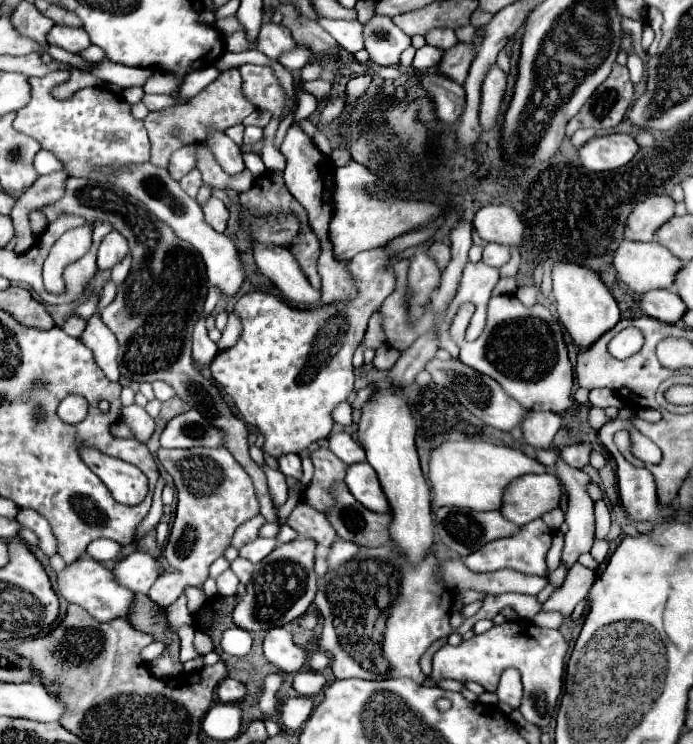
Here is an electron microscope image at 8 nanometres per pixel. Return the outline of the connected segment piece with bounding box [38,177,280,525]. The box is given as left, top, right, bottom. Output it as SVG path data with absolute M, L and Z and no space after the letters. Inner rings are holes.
M68 177L62 199L38 209L46 215L50 223L56 221L62 213L80 215L88 223L108 221L118 233L126 237L126 241L130 243L128 247L132 255L132 269L126 281L120 285L116 299L100 311L102 321L116 335L120 345L120 373L136 383L152 383L156 379L168 383L176 391L176 397L198 409L212 425L218 425L218 429L226 433L226 449L254 481L262 517L270 523L280 525L276 507L268 491L266 475L248 453L246 423L232 413L230 405L224 401L214 381L204 377L192 361L190 333L194 329L194 321L198 321L198 313L202 313L208 291L204 261L200 253L192 245L186 245L178 237L174 237L172 229L168 225L162 225L162 221L148 213L142 203L136 203L126 195L114 193L112 185L96 177Z

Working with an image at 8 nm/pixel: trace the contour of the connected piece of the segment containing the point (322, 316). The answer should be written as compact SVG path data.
M376 247L366 253L358 253L348 263L350 277L358 287L358 295L350 303L338 301L332 305L300 311L264 291L250 291L238 299L236 315L240 317L242 333L230 349L220 351L212 359L210 369L214 381L234 401L242 419L266 437L264 453L270 453L272 457L280 457L280 453L300 453L318 439L326 439L330 435L334 427L334 421L330 421L334 405L346 401L354 389L352 355L366 333L368 319L394 291L394 271L386 267L388 259L390 255L382 247Z

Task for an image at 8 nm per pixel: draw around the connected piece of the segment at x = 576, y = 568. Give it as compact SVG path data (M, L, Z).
M579 562L572 565L572 569L566 575L564 585L550 595L550 599L542 605L542 611L558 611L564 617L570 617L574 611L574 605L578 605L582 599L586 599L590 587L596 581L596 573Z

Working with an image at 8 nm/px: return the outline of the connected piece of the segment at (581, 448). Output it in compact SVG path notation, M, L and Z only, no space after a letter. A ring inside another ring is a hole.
M574 443L574 445L568 445L560 451L560 459L570 465L570 467L576 467L576 469L584 469L588 465L588 457L592 453L592 447L590 443Z

